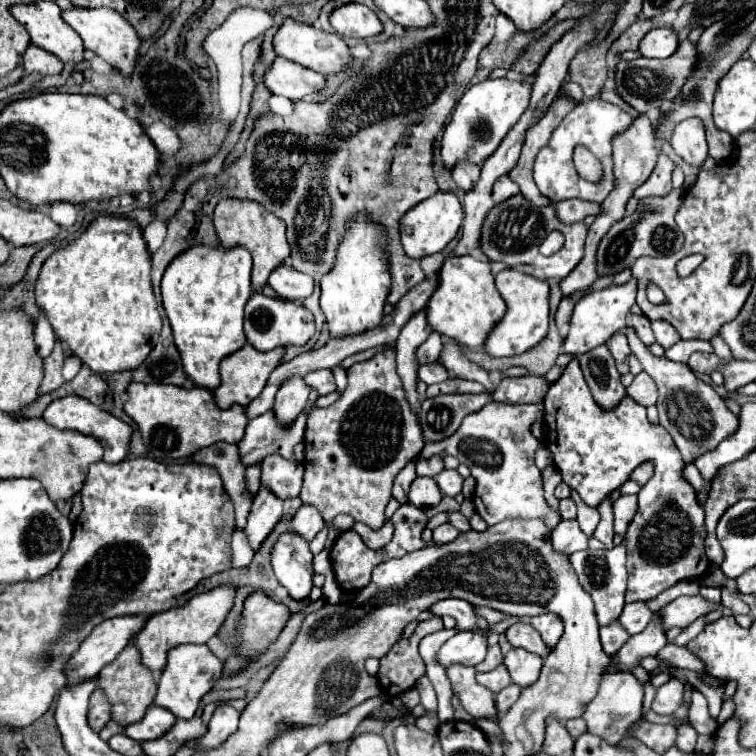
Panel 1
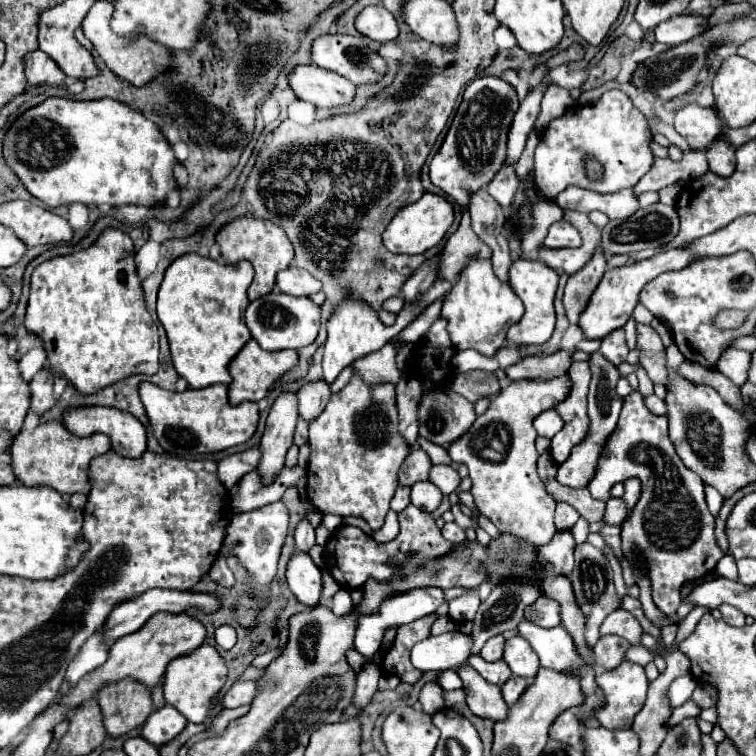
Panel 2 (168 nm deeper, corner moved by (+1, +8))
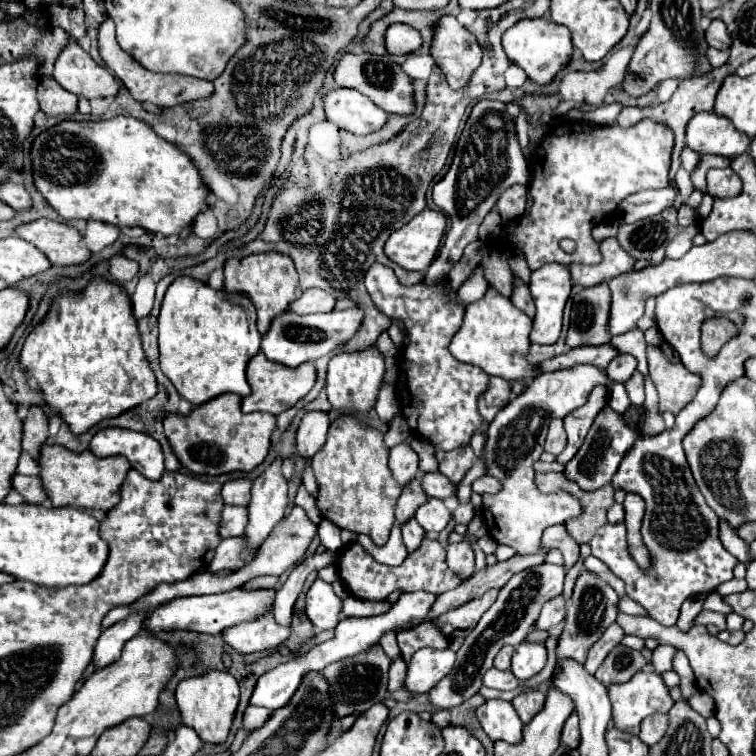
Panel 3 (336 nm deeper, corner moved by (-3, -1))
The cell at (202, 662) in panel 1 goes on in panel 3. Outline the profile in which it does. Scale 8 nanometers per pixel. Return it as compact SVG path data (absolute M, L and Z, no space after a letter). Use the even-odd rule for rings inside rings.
M208 670L200 676L184 678L176 688L176 704L182 716L182 722L196 730L196 734L202 738L202 742L220 744L226 740L236 706L238 706L240 690L238 682L230 672L222 670Z

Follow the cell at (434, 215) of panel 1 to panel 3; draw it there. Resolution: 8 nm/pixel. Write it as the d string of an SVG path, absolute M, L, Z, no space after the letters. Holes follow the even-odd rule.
M422 210L406 226L390 234L384 252L406 270L426 270L436 258L440 240L446 232L446 214L438 210Z

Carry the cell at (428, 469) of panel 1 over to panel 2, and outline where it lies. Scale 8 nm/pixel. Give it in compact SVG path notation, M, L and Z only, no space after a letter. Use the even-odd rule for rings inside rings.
M412 449L410 455L404 459L400 473L398 473L398 485L402 487L412 487L418 481L426 481L428 479L428 471L430 471L432 463L430 457L422 451L422 449Z

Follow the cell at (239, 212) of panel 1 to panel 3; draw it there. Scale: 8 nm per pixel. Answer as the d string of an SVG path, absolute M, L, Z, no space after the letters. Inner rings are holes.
M276 252L250 254L244 258L228 258L224 264L224 288L228 292L250 294L258 312L260 334L268 330L270 318L274 318L274 314L288 310L288 304L296 298L296 284L298 284L298 272L294 268L294 262L290 262L286 254L276 254Z

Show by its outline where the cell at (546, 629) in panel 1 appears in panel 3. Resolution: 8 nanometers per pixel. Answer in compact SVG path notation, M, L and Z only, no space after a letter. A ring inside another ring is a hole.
M562 596L554 598L554 600L548 600L536 620L536 628L538 630L544 630L544 632L550 632L554 626L558 626L566 616L566 602Z

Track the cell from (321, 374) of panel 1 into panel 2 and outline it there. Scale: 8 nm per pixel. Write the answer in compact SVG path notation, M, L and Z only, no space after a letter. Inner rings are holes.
M324 381L318 383L308 383L298 391L298 413L300 419L304 419L306 423L314 421L314 417L318 417L322 413L322 409L326 407L330 399L330 387Z

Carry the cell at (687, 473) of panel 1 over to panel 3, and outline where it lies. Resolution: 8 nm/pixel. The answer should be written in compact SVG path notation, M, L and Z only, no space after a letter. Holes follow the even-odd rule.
M720 518L720 540L722 540L722 546L724 546L730 554L734 554L740 562L744 562L744 564L750 562L750 558L746 558L746 546L748 546L748 544L738 538L736 530L730 528L724 518Z

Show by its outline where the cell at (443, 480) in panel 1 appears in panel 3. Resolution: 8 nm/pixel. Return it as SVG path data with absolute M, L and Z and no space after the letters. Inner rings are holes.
M432 472L432 474L424 474L422 476L422 488L426 488L426 494L432 498L448 498L456 494L456 486L440 472Z

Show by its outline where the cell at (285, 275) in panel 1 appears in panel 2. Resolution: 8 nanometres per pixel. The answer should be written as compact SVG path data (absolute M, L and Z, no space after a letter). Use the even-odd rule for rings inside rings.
M288 267L286 271L280 271L276 277L276 285L282 293L292 297L308 297L322 289L322 283L318 279L298 267Z

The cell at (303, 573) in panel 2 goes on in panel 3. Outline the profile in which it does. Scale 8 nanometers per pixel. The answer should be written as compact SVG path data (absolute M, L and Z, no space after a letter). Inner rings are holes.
M320 578L314 580L306 594L306 616L320 630L334 630L340 622L342 600L334 594L332 586Z

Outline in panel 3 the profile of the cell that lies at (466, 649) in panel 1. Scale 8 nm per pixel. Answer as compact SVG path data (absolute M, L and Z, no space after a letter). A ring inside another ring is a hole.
M452 648L418 650L408 664L404 688L410 690L412 694L422 694L432 690L444 676L450 674L454 662L456 662L456 652Z

